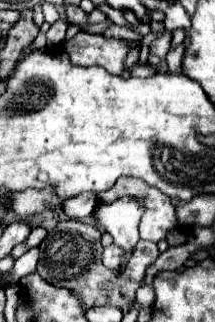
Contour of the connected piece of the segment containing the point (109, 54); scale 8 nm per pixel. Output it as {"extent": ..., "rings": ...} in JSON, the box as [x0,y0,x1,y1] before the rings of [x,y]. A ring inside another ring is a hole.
{"extent":[63,33,129,75],"rings":[[[77,33],[73,41],[63,41],[63,47],[69,49],[69,57],[75,65],[99,65],[105,67],[111,75],[121,75],[125,65],[125,55],[129,51],[127,41],[105,39],[103,35]]]}

